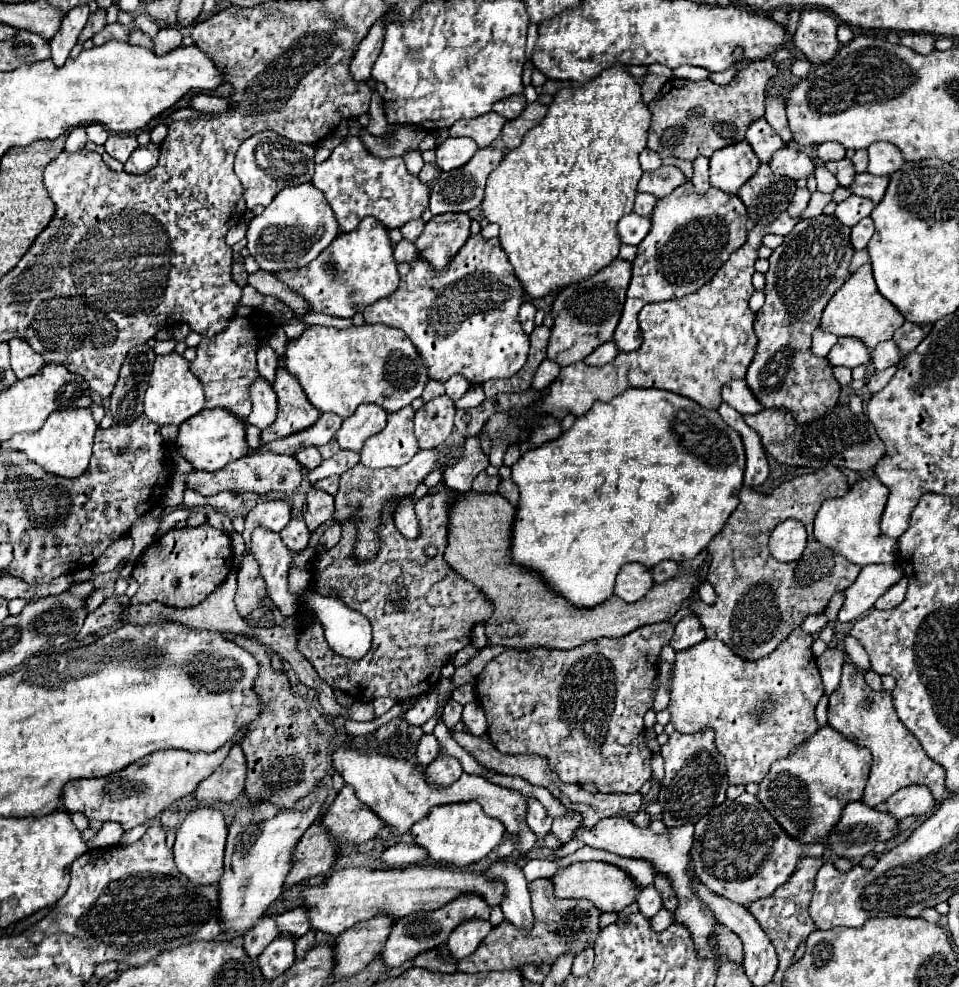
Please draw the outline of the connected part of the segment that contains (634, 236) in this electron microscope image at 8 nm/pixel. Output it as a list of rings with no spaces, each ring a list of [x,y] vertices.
[[[632,212],[618,222],[618,236],[622,244],[638,246],[642,238],[648,234],[648,230],[650,230],[650,216],[638,216]]]

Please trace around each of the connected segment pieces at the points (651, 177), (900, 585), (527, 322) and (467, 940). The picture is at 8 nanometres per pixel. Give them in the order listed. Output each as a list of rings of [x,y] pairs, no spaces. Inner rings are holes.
[[[660,166],[654,172],[644,172],[638,184],[638,192],[650,192],[656,198],[664,198],[674,192],[682,182],[684,174],[676,166]]]
[[[902,578],[902,580],[898,580],[896,584],[892,584],[878,600],[876,600],[876,608],[878,610],[888,610],[888,608],[894,608],[894,606],[898,606],[902,600],[904,600],[904,594],[906,594],[906,584],[908,584],[908,580],[906,578]]]
[[[524,302],[520,306],[520,322],[526,334],[530,334],[534,330],[534,314],[536,314],[536,306],[532,302]]]
[[[464,920],[454,928],[454,932],[448,938],[448,948],[456,958],[466,958],[470,952],[478,948],[478,944],[488,936],[492,930],[490,920]]]

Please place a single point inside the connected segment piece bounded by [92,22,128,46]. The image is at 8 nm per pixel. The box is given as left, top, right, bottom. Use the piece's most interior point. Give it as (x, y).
(112, 31)

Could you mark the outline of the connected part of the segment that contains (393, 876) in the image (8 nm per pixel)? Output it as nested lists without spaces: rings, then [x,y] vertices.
[[[410,866],[410,868],[346,868],[330,874],[326,886],[312,886],[304,892],[304,906],[310,910],[310,924],[316,930],[340,934],[358,922],[370,920],[376,914],[402,918],[418,910],[436,910],[448,900],[460,894],[476,892],[486,898],[490,906],[500,904],[502,884],[494,886],[484,874],[462,872],[434,866]]]

